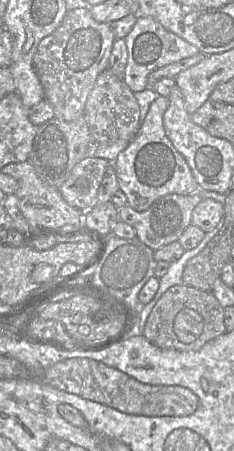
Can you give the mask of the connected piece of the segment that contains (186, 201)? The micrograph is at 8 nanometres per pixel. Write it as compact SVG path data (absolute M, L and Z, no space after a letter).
M202 193L191 195L168 194L155 201L146 211L139 212L127 205L118 208L118 215L121 221L136 230L137 237L141 242L155 251L179 240L186 228L192 225L193 210L202 199Z

